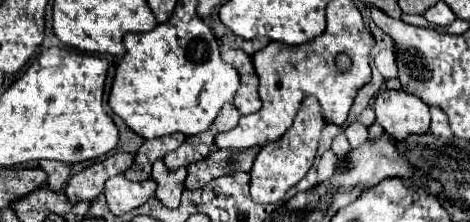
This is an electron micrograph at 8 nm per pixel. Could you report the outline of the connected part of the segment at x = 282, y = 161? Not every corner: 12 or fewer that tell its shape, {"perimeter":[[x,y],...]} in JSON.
{"perimeter":[[305,97],[291,129],[265,145],[249,185],[281,201],[307,175],[325,119]]}

